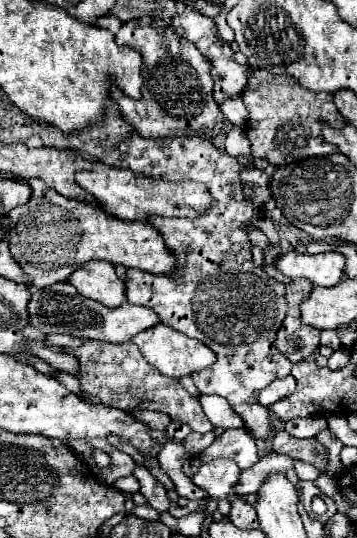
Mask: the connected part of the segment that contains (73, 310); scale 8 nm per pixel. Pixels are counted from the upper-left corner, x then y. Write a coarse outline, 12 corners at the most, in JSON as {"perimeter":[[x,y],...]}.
{"perimeter":[[69,282],[33,288],[29,322],[109,344],[161,322],[145,306],[107,308]]}

